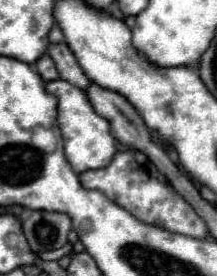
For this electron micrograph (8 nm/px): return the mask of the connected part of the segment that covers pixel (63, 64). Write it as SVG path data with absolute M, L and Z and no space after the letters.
M65 42L59 44L49 44L47 54L51 56L51 60L57 66L57 72L63 80L83 88L83 84L89 84L87 76L83 76L83 70L79 68L79 64L75 64L75 56L71 56L71 50L67 48Z

